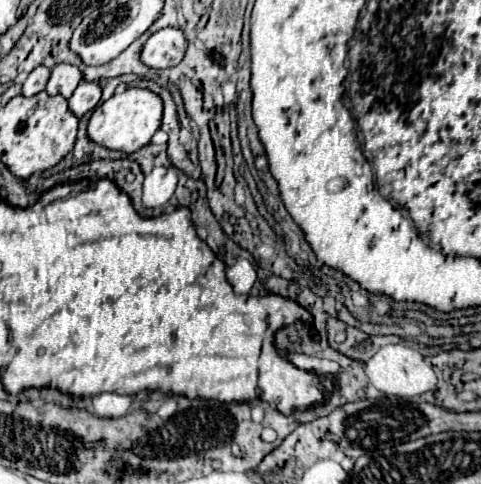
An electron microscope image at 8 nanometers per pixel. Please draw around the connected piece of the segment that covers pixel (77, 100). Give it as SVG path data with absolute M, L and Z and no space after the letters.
M82 79L80 85L76 87L74 95L70 97L68 107L70 107L70 111L76 117L82 117L90 109L94 109L98 105L98 101L100 101L100 87L98 87L98 83L90 83L90 81Z

